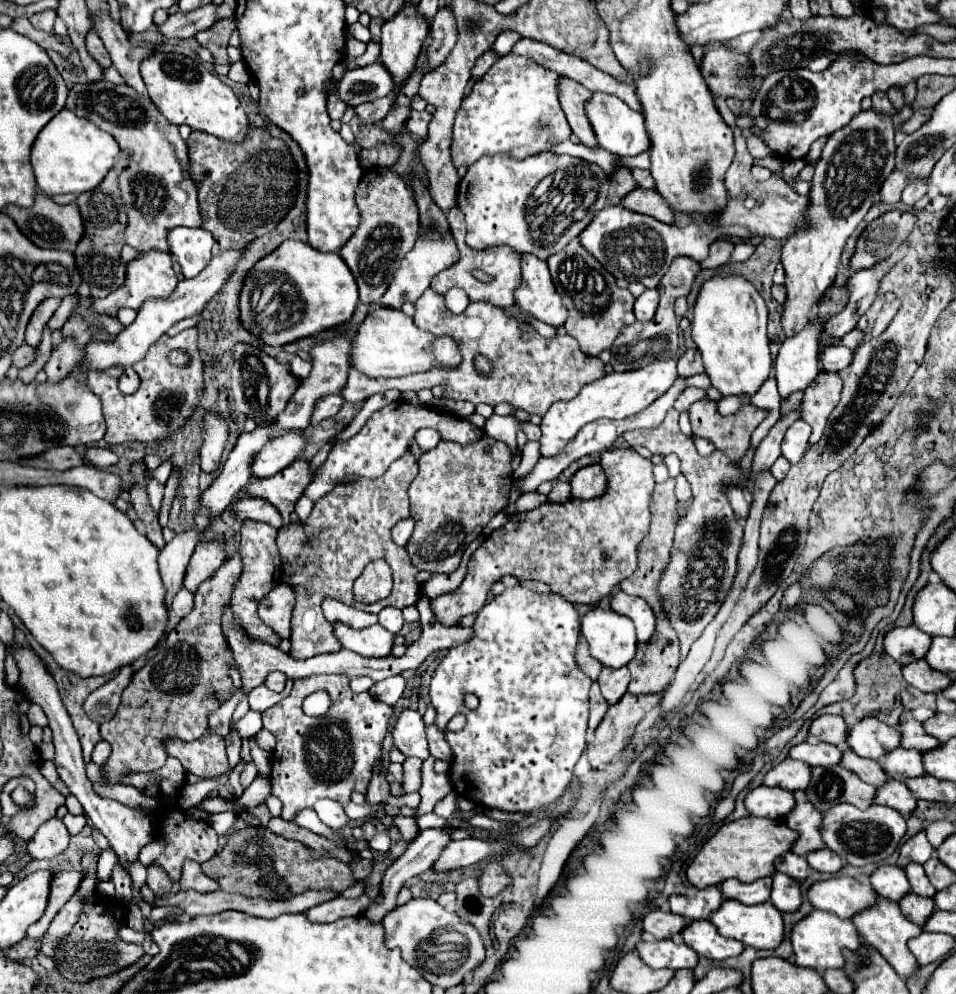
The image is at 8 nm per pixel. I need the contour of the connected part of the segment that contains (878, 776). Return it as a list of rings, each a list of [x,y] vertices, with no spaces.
[[[847,748],[843,752],[841,766],[847,768],[847,770],[853,770],[863,782],[873,784],[873,786],[881,786],[887,780],[887,774],[883,772],[883,768],[881,768],[879,762],[869,760],[869,758],[861,758],[851,748]]]

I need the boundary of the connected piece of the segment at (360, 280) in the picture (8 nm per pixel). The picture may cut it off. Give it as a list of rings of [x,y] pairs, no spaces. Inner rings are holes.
[[[383,166],[369,168],[363,174],[355,198],[361,210],[361,224],[339,250],[339,256],[347,262],[357,280],[359,300],[363,304],[377,304],[401,266],[401,260],[419,238],[419,212],[411,190],[407,190],[399,174]]]

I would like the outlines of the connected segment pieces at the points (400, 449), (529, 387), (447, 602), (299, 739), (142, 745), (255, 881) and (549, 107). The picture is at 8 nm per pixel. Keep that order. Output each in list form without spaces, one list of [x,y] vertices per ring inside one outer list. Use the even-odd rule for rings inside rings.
[[[395,400],[395,402],[387,404],[385,408],[373,412],[373,416],[367,420],[367,424],[363,426],[363,430],[357,436],[353,436],[351,440],[339,442],[331,448],[327,460],[317,468],[315,478],[307,484],[305,496],[311,500],[319,500],[329,490],[333,490],[339,482],[343,482],[345,476],[351,476],[351,474],[369,476],[369,478],[381,476],[393,460],[401,458],[407,452],[407,448],[413,442],[415,432],[421,428],[435,428],[441,434],[441,440],[457,442],[457,444],[471,444],[471,442],[477,442],[483,438],[483,430],[473,426],[467,418],[459,418],[441,408],[413,406],[405,400]]]
[[[429,288],[415,302],[413,322],[417,328],[431,332],[433,336],[451,336],[459,344],[463,362],[455,368],[433,366],[427,372],[415,372],[401,378],[367,378],[357,370],[349,370],[347,386],[341,392],[345,400],[367,400],[369,396],[385,392],[389,388],[397,388],[399,392],[419,392],[421,388],[433,388],[435,384],[447,382],[447,390],[443,394],[447,398],[467,400],[473,404],[483,402],[489,406],[509,402],[529,414],[543,416],[553,402],[571,400],[585,384],[605,376],[605,364],[599,358],[583,356],[573,336],[557,334],[553,338],[543,338],[535,328],[507,316],[505,310],[501,310],[499,306],[491,306],[489,302],[469,302],[469,306],[461,314],[453,314],[445,306],[445,298]],[[475,354],[485,354],[493,362],[495,370],[491,376],[485,378],[475,372]]]
[[[611,448],[601,454],[601,468],[607,474],[605,494],[591,500],[567,500],[563,504],[545,502],[539,508],[523,514],[513,514],[505,526],[493,530],[487,540],[473,552],[467,576],[457,590],[431,598],[431,610],[443,626],[455,626],[459,618],[467,614],[477,614],[485,606],[485,598],[491,586],[501,580],[501,576],[511,574],[523,580],[541,580],[551,586],[553,592],[559,592],[573,604],[597,604],[607,598],[621,580],[629,578],[637,568],[637,544],[649,530],[649,502],[655,488],[653,480],[653,462],[643,458],[633,448]]]
[[[315,674],[295,680],[293,690],[279,704],[263,712],[263,728],[275,734],[277,746],[271,754],[271,792],[283,802],[283,820],[293,820],[301,810],[313,808],[321,798],[349,804],[351,792],[365,792],[371,772],[381,758],[381,742],[387,734],[391,706],[373,698],[369,692],[355,694],[343,674]],[[315,690],[327,690],[331,708],[321,718],[305,716],[301,702]]]
[[[235,554],[215,576],[205,580],[197,594],[193,610],[167,634],[165,646],[135,672],[131,684],[123,690],[121,704],[115,716],[101,724],[101,738],[113,748],[107,764],[101,768],[105,784],[119,784],[129,772],[159,770],[167,756],[165,742],[183,738],[187,742],[201,738],[207,732],[207,718],[233,690],[231,668],[237,668],[231,648],[221,632],[221,610],[225,600],[231,600],[231,586],[239,578],[241,558]]]
[[[253,826],[231,832],[225,848],[215,854],[215,858],[203,862],[201,868],[209,878],[217,880],[219,888],[225,892],[271,900],[289,900],[307,890],[329,890],[339,894],[355,884],[349,864],[329,856],[313,858],[311,848],[303,846],[301,842],[273,834],[269,828]]]
[[[515,54],[499,58],[491,70],[473,84],[455,116],[451,140],[451,160],[455,168],[471,166],[481,156],[495,156],[499,152],[523,160],[569,140],[571,128],[559,106],[555,82],[557,74],[531,62],[531,58]]]

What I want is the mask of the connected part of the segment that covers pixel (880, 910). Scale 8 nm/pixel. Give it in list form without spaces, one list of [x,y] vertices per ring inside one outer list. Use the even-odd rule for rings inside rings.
[[[877,896],[877,900],[875,900],[871,906],[867,906],[867,908],[861,910],[861,912],[857,912],[851,920],[853,920],[853,924],[857,926],[857,930],[865,936],[865,940],[883,954],[883,958],[895,968],[895,972],[899,972],[901,978],[913,976],[913,972],[915,972],[915,968],[917,968],[917,966],[915,966],[917,962],[915,962],[913,954],[911,954],[909,948],[907,948],[907,940],[919,936],[923,930],[921,930],[917,924],[909,922],[909,920],[903,916],[903,912],[901,912],[901,908],[899,908],[897,902],[891,902],[891,900],[887,900],[887,898]]]

